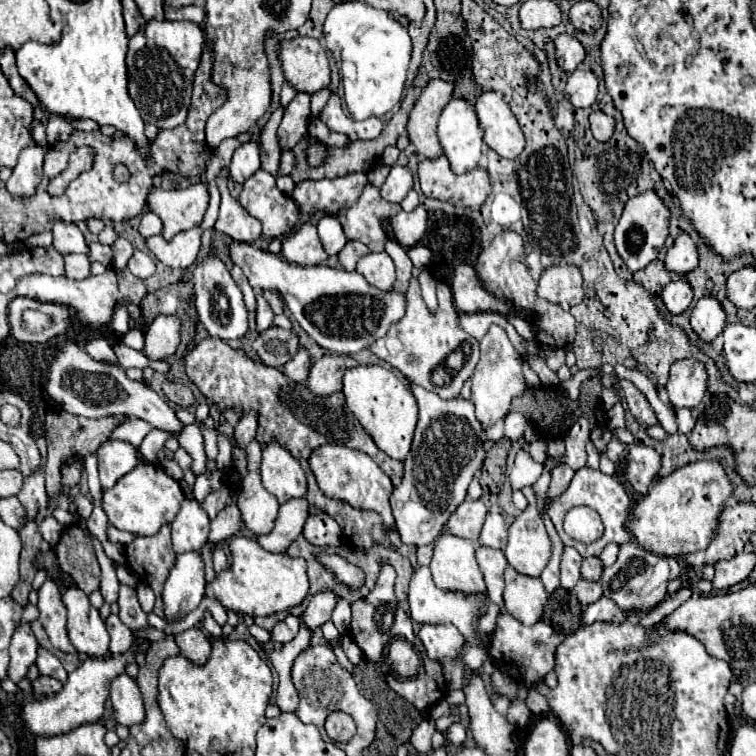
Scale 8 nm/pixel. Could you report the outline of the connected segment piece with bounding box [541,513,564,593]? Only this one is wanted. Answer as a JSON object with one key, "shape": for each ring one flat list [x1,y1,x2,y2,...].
{"shape":[[543,513,543,522,551,539,552,555,551,559,549,559,549,563,547,563,547,567,545,567,543,573,541,573,541,581,543,581,545,589,547,589,549,593,553,593,557,587,560,587,560,560,564,544,559,535,557,535,557,531,555,531,550,517,545,515,545,513]]}

